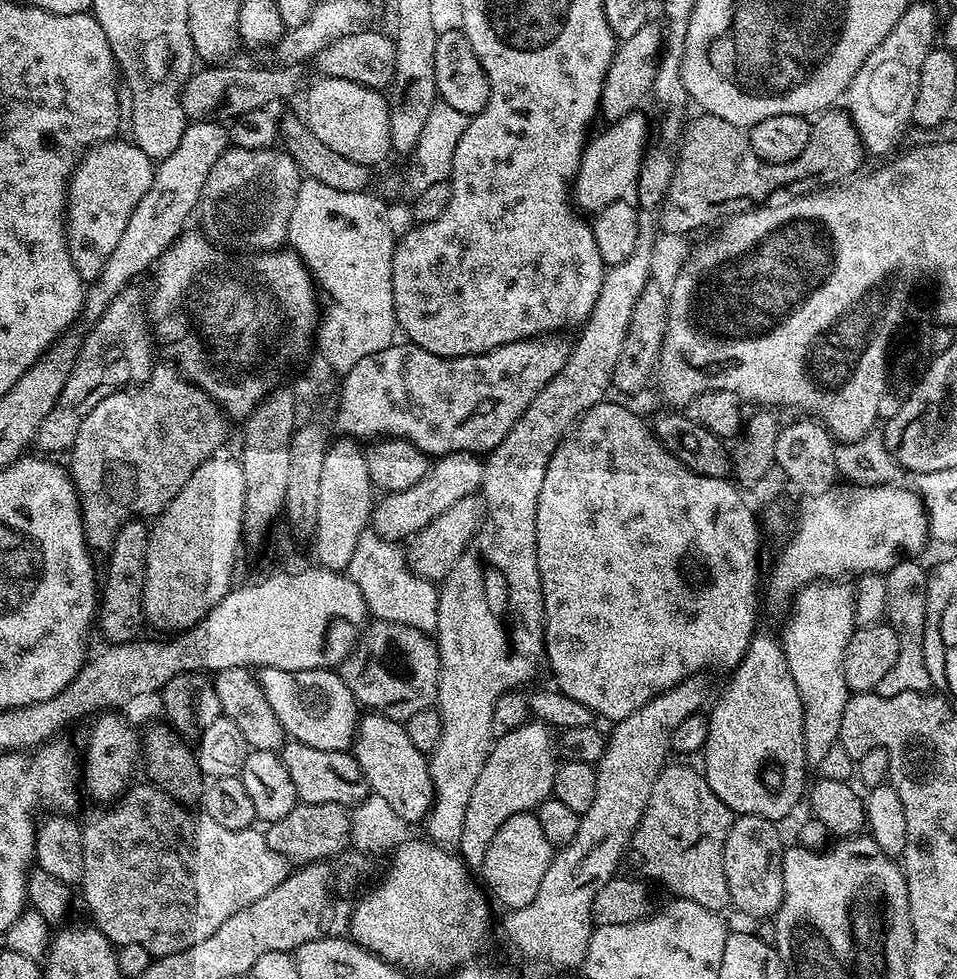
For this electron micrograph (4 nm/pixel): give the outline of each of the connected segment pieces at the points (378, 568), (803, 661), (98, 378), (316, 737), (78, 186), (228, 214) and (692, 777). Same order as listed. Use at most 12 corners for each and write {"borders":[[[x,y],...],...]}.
{"borders":[[[364,532],[346,574],[371,617],[435,631],[439,589]],[[851,583],[791,597],[786,666],[802,698],[804,749],[819,765],[850,695]],[[129,286],[83,337],[40,427],[67,453],[102,398],[152,376],[146,292]],[[261,668],[291,739],[353,747],[358,705],[339,671]],[[113,138],[68,181],[68,249],[100,277],[154,161]],[[232,146],[198,205],[213,244],[276,250],[302,173],[287,151]],[[665,767],[628,844],[637,877],[729,907],[734,819],[703,771]]]}

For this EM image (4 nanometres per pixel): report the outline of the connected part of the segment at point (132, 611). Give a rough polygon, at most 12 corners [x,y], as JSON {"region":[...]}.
{"region":[[126,521],[106,554],[98,628],[141,639],[149,525]]}

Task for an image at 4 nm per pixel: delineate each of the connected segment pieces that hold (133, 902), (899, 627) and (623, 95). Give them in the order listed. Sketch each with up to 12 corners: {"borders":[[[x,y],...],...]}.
{"borders":[[[151,782],[83,825],[113,945],[190,950],[290,861]],[[899,560],[884,576],[898,658],[878,682],[894,698],[932,688],[926,671],[929,569]],[[664,30],[619,41],[599,115],[621,120],[649,99]]]}

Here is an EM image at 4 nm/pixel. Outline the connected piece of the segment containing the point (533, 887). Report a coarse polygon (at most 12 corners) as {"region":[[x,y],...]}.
{"region":[[542,822],[498,826],[483,883],[505,909],[534,902],[553,855]]}

